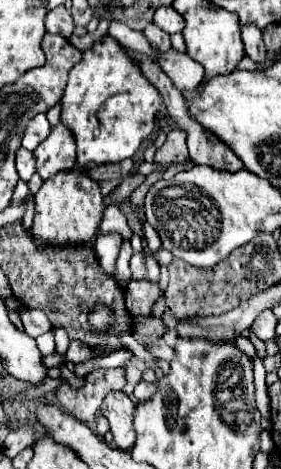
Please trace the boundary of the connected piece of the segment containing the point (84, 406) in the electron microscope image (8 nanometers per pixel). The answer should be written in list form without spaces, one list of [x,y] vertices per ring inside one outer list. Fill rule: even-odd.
[[[120,367],[96,369],[90,375],[86,375],[84,387],[70,389],[70,385],[64,383],[56,389],[54,395],[66,413],[74,415],[76,419],[80,419],[84,423],[94,423],[104,397],[110,391],[122,391],[124,385],[126,385],[126,379],[124,379],[124,371]]]

